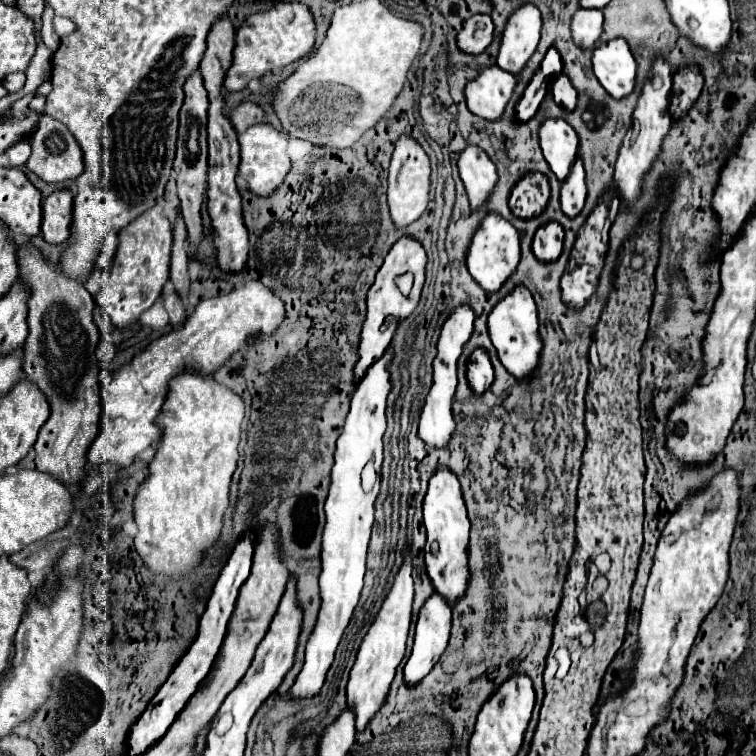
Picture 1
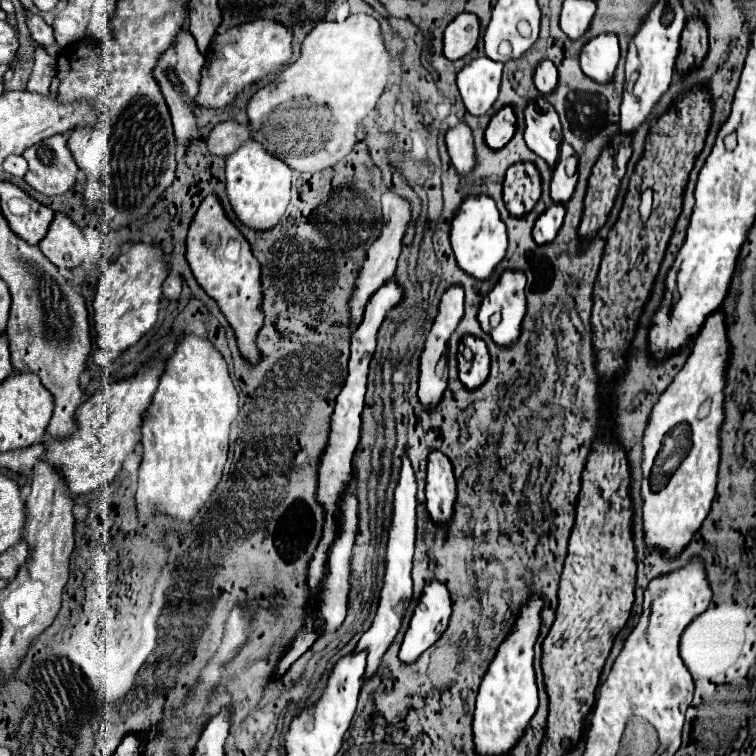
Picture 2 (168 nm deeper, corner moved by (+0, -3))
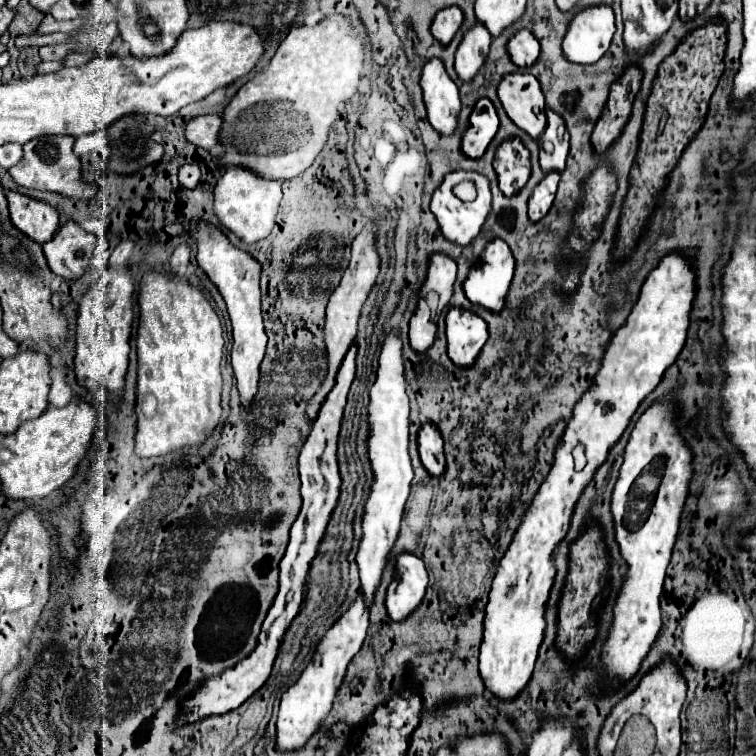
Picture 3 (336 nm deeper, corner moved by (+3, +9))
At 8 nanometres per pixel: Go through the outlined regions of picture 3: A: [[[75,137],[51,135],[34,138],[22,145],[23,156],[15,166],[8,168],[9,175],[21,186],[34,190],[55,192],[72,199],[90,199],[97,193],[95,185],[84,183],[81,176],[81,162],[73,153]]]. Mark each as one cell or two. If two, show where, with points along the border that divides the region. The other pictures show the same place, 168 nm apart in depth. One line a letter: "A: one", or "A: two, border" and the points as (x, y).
A: one

